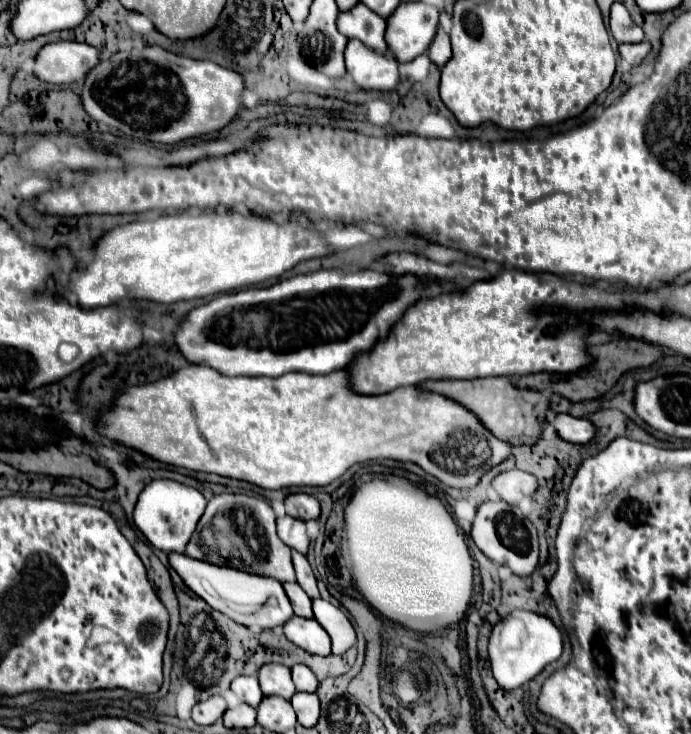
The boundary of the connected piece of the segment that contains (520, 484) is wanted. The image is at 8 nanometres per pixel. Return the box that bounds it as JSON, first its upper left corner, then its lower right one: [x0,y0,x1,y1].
[491,470,539,506]

